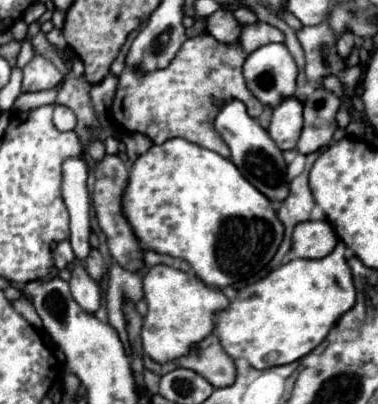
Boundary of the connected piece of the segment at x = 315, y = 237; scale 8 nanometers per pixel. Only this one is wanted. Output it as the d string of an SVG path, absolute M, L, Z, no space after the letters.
M307 220L295 226L291 250L297 258L321 258L327 256L337 244L337 234L329 222Z

